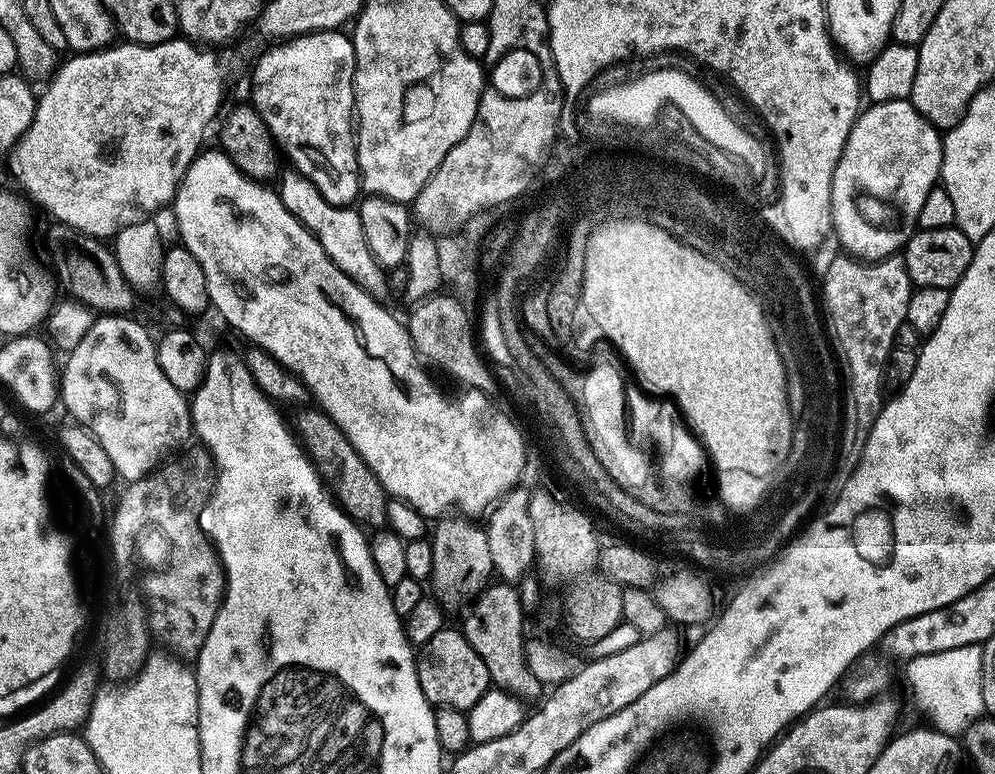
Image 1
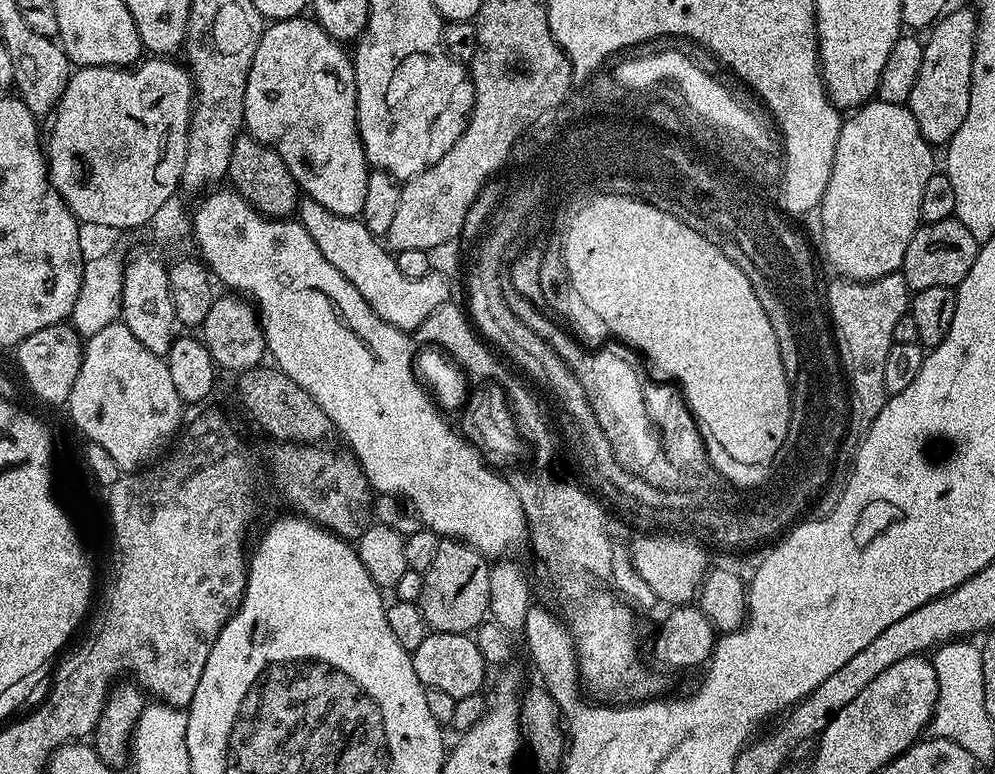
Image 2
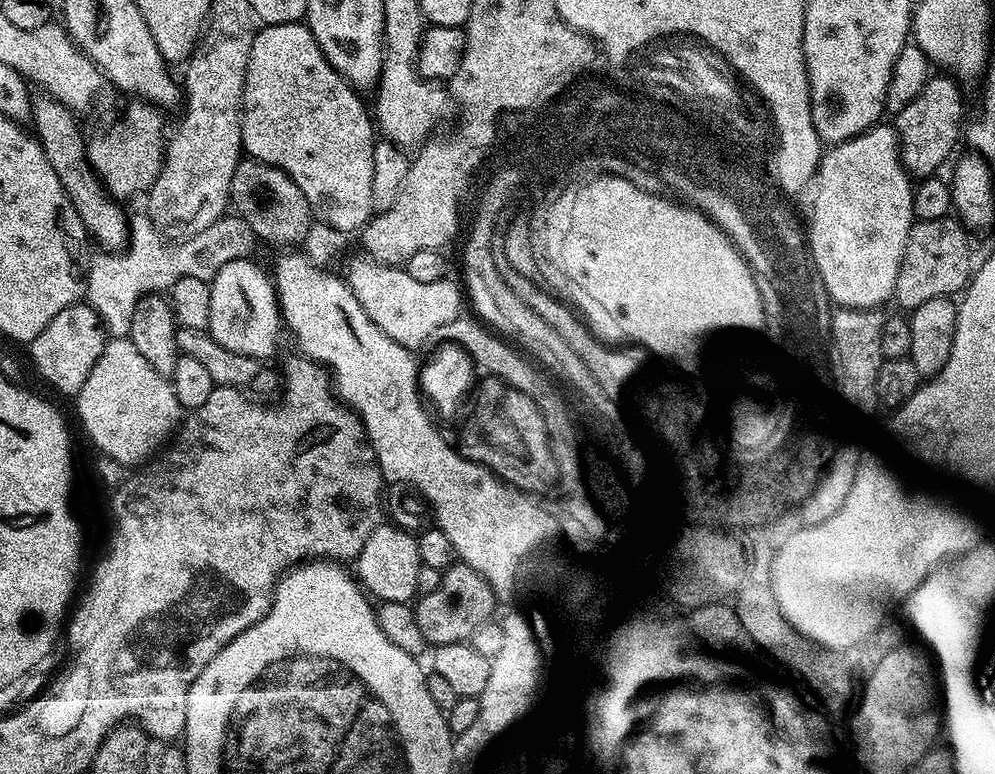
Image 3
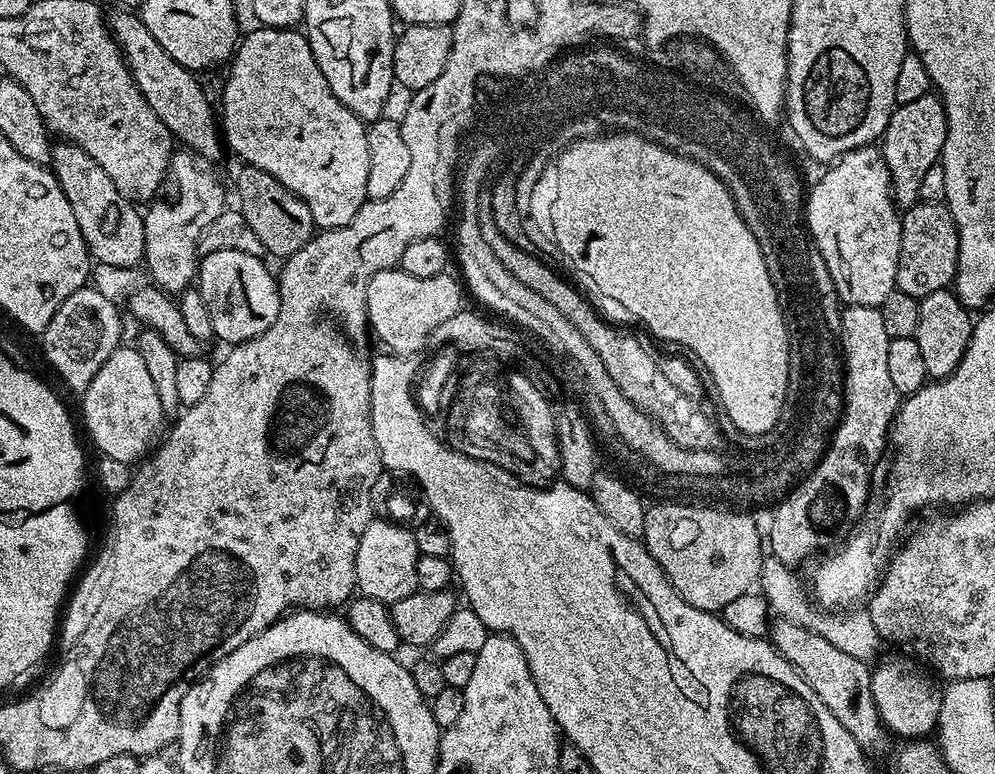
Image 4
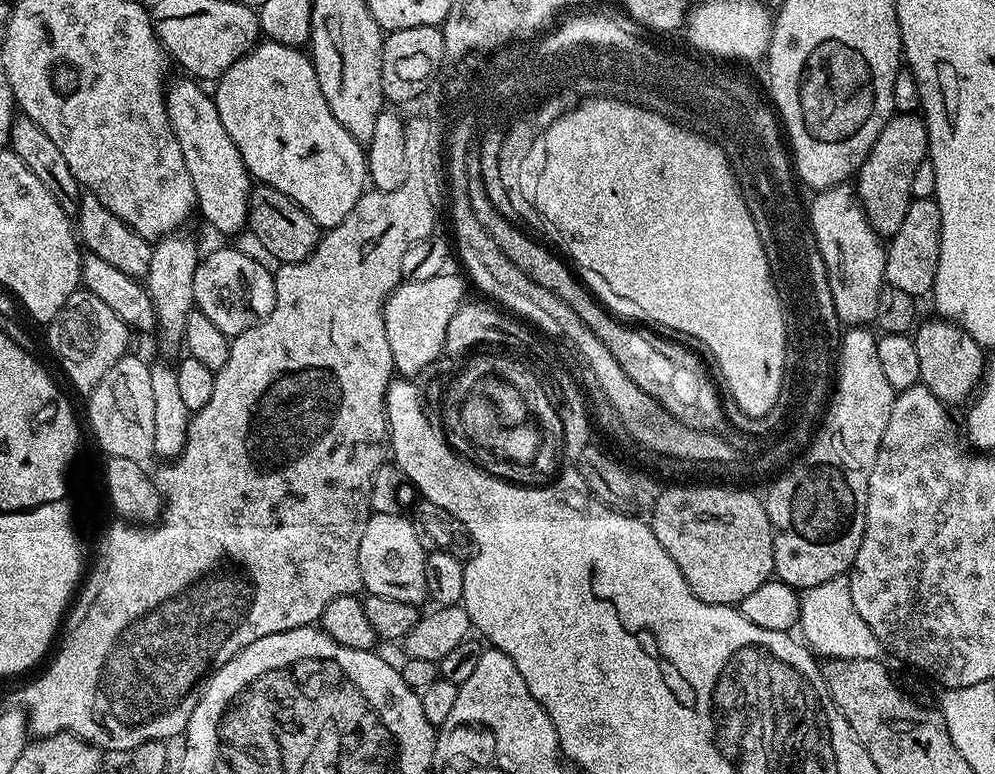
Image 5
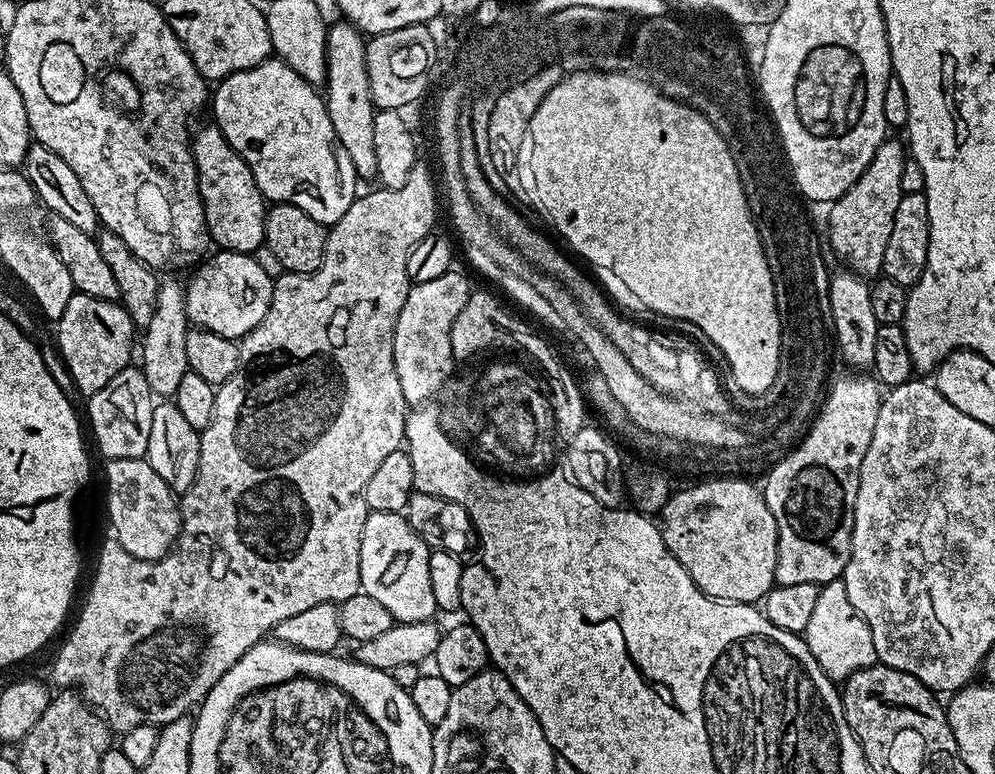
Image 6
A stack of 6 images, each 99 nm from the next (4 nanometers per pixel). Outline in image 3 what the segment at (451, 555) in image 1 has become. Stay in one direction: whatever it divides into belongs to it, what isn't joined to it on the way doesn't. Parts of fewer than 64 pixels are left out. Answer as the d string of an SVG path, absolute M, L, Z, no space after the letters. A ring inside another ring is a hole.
M453 562L439 573L436 588L423 593L415 601L414 613L418 630L432 646L463 641L470 626L493 611L492 600L494 601L492 588L469 564Z

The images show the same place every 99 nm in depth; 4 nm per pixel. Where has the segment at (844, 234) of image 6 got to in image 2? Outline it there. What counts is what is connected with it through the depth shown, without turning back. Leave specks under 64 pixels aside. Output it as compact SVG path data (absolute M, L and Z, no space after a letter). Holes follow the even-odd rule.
M960 8L957 12L951 12L941 16L932 25L932 37L923 41L922 70L918 70L918 79L914 82L914 90L910 90L906 105L914 114L914 122L918 122L918 130L933 146L947 145L949 138L958 134L958 126L962 126L970 105L977 13L972 8Z

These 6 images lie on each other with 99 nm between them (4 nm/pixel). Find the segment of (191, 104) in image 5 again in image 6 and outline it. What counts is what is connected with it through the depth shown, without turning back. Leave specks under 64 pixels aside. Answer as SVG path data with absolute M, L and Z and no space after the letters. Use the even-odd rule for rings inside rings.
M208 122L205 128L197 132L195 129L190 143L211 243L225 252L255 254L264 244L268 208L258 190L258 182L254 182L254 174L250 174L250 166L246 166L238 150L226 142L222 130L215 123Z

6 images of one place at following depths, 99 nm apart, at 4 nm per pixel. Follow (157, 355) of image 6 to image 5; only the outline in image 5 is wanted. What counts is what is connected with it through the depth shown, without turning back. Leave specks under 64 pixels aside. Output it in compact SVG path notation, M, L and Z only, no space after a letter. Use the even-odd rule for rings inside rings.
M184 234L161 236L152 244L150 270L146 277L146 287L156 308L160 348L166 355L176 357L182 352L186 318L194 311L194 270L198 263L195 242L188 236L180 235Z

